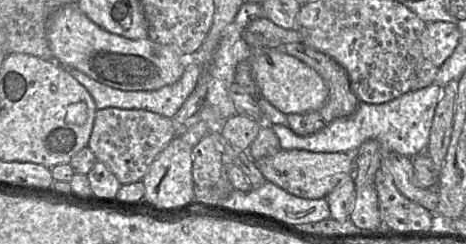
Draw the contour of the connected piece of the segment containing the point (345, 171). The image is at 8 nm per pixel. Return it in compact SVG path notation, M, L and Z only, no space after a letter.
M280 150L276 155L254 161L268 182L303 199L321 199L347 176L352 176L352 155L341 152L313 153L304 150Z

